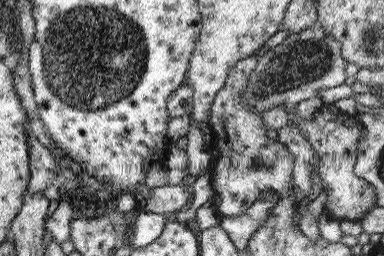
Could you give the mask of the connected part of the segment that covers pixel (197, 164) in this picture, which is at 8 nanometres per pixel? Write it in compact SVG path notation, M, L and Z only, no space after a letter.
M193 119L190 120L190 125L188 131L185 135L187 138L187 145L184 151L187 154L187 168L186 168L186 179L185 181L192 181L193 179L197 178L198 176L202 175L205 172L208 172L212 166L212 157L207 153L207 150L203 149L203 140L201 139L201 131L199 131L202 124L194 121Z

